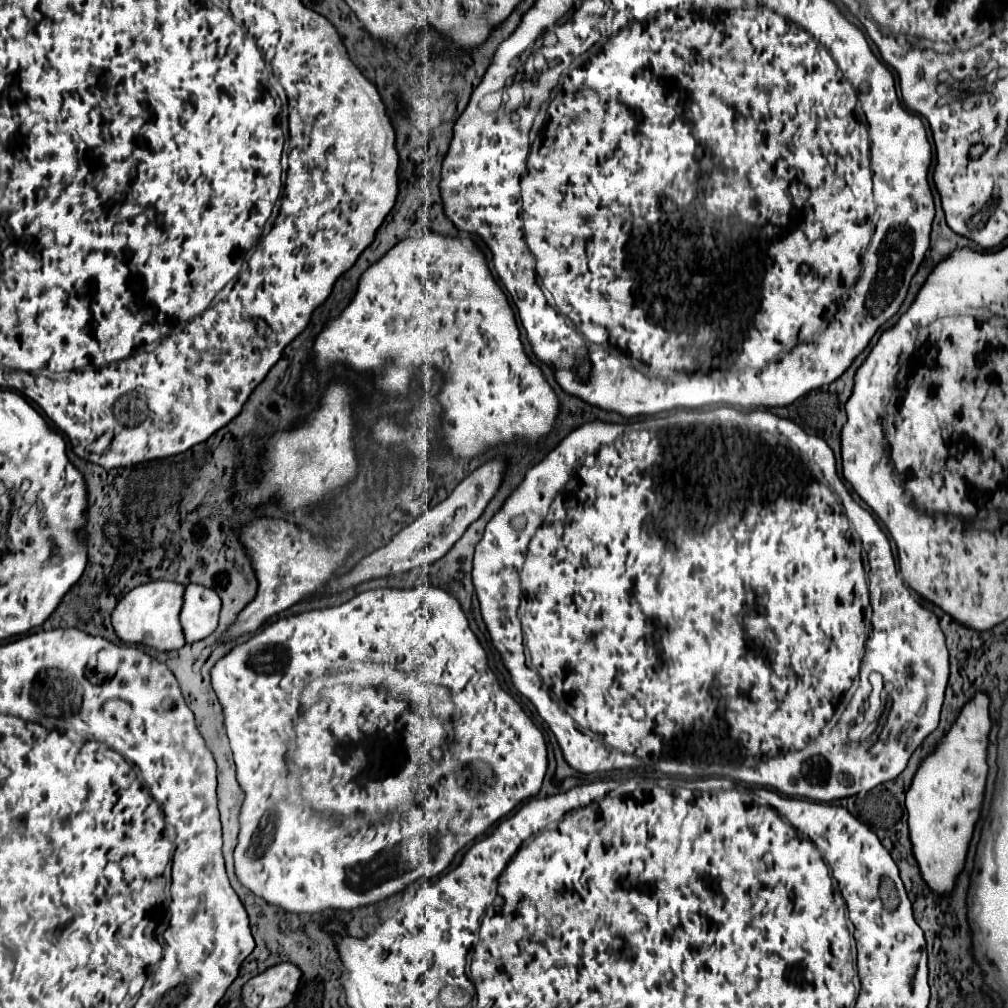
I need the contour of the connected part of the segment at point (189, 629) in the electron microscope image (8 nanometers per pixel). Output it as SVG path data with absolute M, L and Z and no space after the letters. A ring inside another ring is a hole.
M186 585L184 605L180 611L180 623L186 643L200 641L216 631L218 611L222 601L212 589L202 585Z

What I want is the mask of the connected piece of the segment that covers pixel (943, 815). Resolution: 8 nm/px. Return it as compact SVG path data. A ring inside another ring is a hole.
M978 693L970 703L964 705L954 727L946 733L946 739L942 739L942 747L938 747L934 755L928 755L924 759L906 793L906 809L908 809L908 825L910 825L910 841L914 847L914 857L918 859L926 883L930 883L930 887L938 887L938 891L950 891L950 887L954 887L954 875L958 875L958 871L962 871L964 867L968 843L972 839L974 825L980 817L986 775L988 775L986 765L986 745L990 733L988 703L990 703L988 695Z

